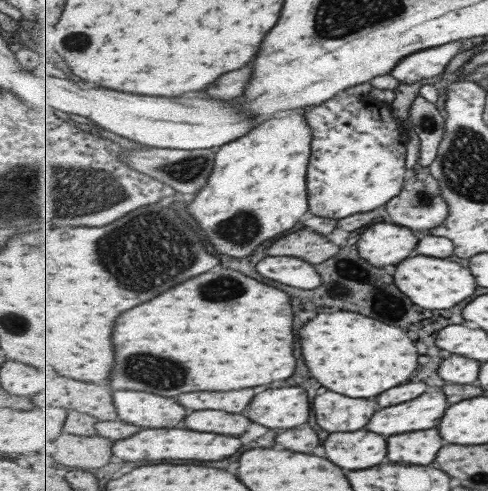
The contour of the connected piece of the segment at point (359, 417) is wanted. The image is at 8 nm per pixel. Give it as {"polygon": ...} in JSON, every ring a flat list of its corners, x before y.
{"polygon":[[325,392,313,400,315,416,323,430,355,432,365,428,377,412,375,402,349,398,337,392]]}

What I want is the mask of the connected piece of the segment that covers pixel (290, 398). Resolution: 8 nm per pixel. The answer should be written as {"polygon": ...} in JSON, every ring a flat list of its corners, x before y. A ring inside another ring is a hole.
{"polygon":[[299,386,271,388,255,396,247,416,267,428,297,428,311,418,311,400]]}

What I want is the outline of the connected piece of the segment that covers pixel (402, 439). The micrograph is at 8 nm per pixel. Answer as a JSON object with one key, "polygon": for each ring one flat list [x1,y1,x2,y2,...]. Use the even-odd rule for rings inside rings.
{"polygon":[[437,428,423,432,407,432,403,436,389,438,389,458,393,462,431,464,441,448,443,438]]}

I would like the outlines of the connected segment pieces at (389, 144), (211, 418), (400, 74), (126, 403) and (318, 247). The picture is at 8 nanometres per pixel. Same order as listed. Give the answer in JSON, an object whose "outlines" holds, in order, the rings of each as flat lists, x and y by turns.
{"outlines":[[[344,91,342,94,335,96,334,99,323,104,312,108,305,108,305,110,303,110,303,116,307,116,307,123,310,125,311,131,314,134,314,154,311,155,307,175,307,186,308,192,311,192,311,212,313,212,313,214,323,216,323,218,337,218,337,220,341,220,341,218,347,218,347,216,353,216,353,214,359,214,359,212,371,212,371,210,375,210,375,208,381,208,383,204,387,204,389,200,394,200,403,193,403,188,406,187,407,176,411,174,406,164,408,143,410,142,411,135,402,129,401,124,397,122,397,118,393,116,391,103,377,100,375,96,352,96,348,94,347,91]],[[205,410,193,412,185,420,185,428,199,430,199,432,219,432,229,436,243,436,251,426,251,420,241,414,221,412,221,410]],[[469,40,431,47,407,56,390,74,401,83,413,84,423,79,443,75,449,62,462,50,468,48]],[[114,391,119,420,147,428,177,428,185,420,187,408,175,398,155,396,151,392]],[[302,228,275,242,267,254,269,256,297,256,311,264,321,264,341,253,341,246,333,244,325,234,315,229]]]}

